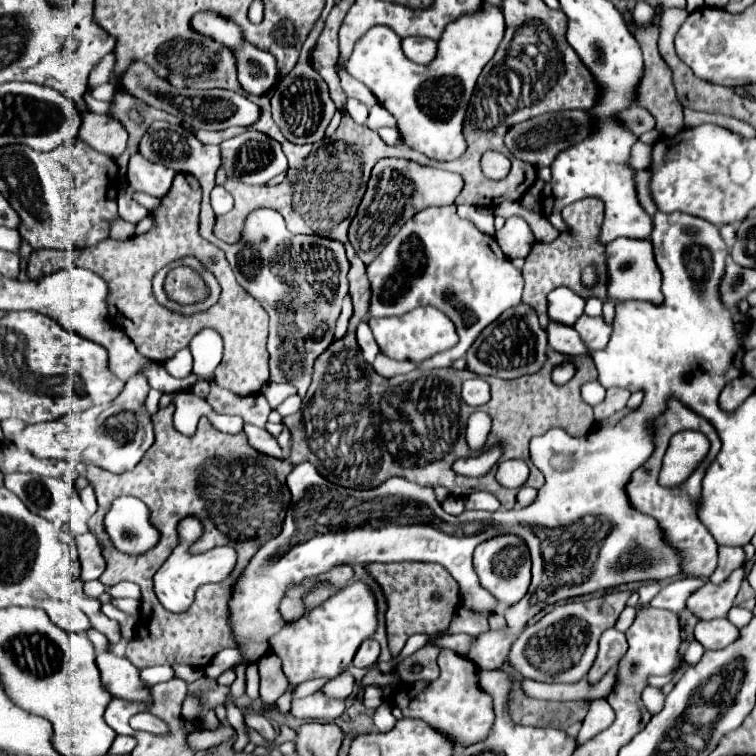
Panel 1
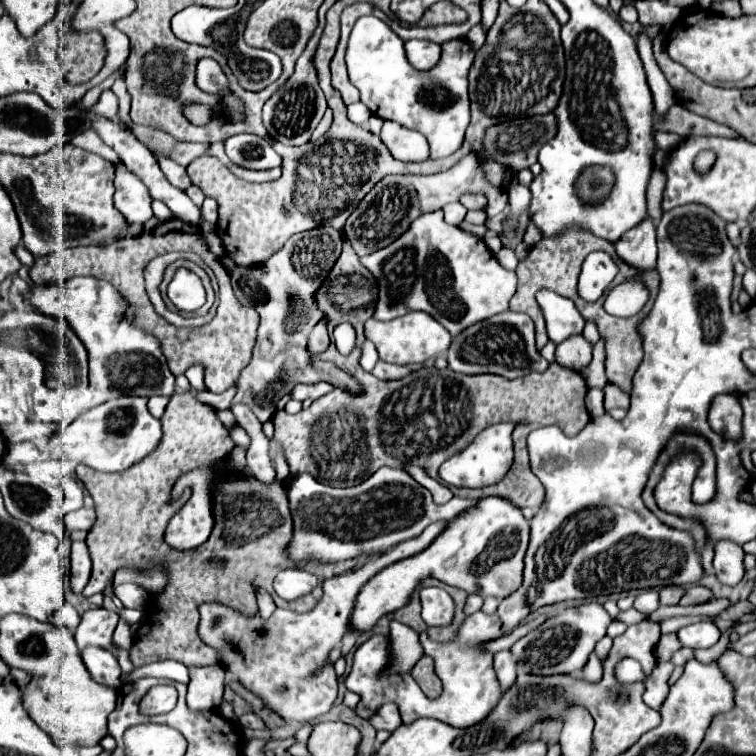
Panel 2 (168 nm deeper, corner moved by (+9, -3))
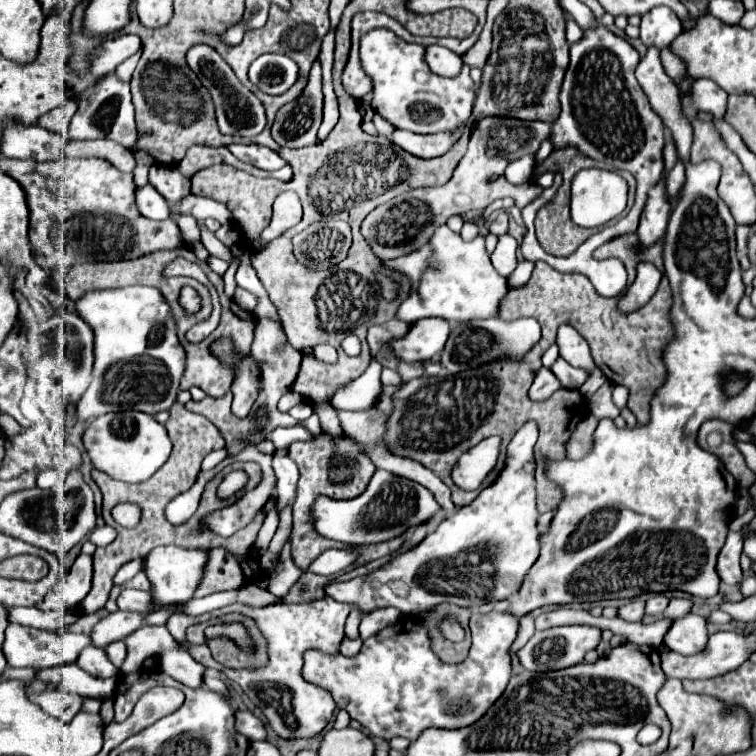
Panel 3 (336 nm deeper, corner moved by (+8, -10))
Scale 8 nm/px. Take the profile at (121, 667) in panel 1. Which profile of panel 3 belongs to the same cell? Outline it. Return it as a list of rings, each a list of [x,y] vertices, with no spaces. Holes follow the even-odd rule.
[[[99,646],[83,648],[75,662],[77,662],[79,668],[83,668],[85,672],[89,672],[93,676],[99,676],[99,678],[109,678],[109,676],[117,676],[119,674],[119,670],[109,662],[105,650],[99,648]]]

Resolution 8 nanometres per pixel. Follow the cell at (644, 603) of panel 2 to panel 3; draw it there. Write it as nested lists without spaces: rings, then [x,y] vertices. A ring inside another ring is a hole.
[[[641,598],[631,600],[625,606],[619,606],[619,610],[617,610],[617,616],[627,622],[639,622],[643,614],[645,614],[645,602]]]

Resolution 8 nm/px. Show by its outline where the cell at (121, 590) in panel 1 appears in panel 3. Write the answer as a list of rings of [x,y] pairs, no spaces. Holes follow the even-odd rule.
[[[123,590],[117,604],[119,604],[119,610],[143,612],[149,606],[149,598],[151,596],[147,592],[141,592],[141,590]]]

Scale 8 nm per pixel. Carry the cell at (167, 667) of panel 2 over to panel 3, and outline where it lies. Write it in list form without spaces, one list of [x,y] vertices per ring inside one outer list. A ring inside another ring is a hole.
[[[51,690],[43,694],[33,694],[29,700],[35,700],[47,714],[55,716],[57,720],[69,724],[73,716],[81,710],[81,700],[75,694],[61,692],[61,690]]]

